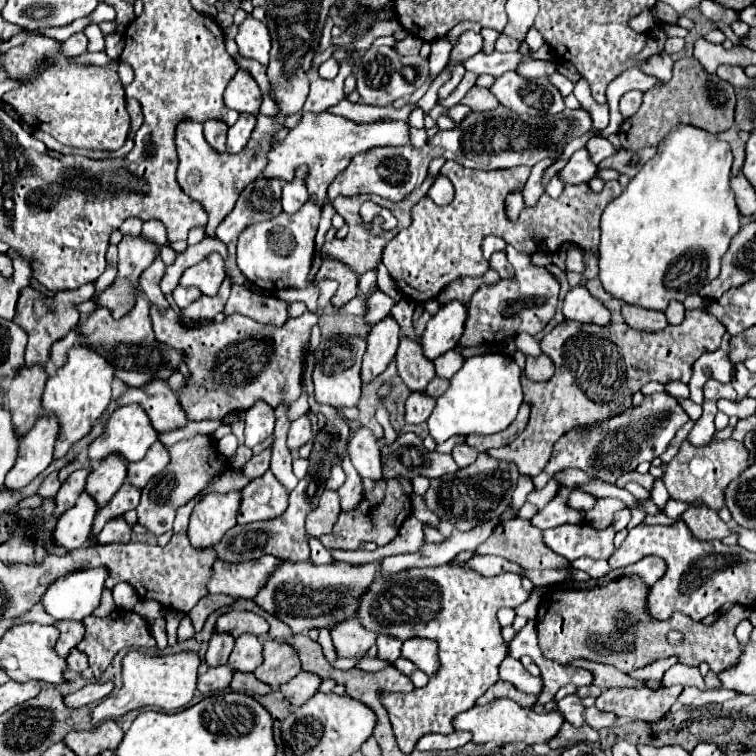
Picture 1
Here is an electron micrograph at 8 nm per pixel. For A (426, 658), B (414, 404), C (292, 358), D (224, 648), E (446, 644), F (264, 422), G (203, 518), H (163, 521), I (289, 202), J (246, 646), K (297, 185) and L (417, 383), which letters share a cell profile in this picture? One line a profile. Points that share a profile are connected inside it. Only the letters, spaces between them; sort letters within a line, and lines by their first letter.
A
B
C
D
E
F
G
H
I K
J
L

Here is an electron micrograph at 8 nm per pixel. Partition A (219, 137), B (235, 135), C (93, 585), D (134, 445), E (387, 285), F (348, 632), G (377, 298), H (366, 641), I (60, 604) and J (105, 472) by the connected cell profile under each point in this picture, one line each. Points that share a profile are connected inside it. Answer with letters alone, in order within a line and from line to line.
A
B
C I
D
E
F H
G
J

